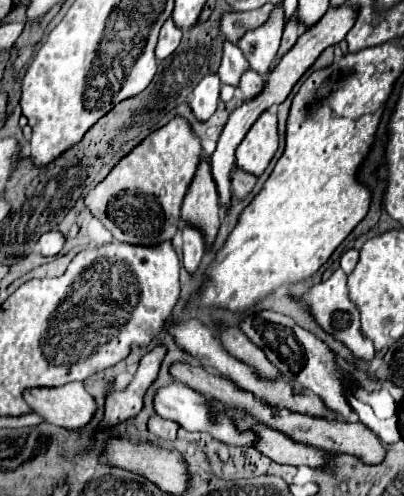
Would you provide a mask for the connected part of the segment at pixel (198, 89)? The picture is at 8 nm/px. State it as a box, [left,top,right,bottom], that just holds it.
[189,72,221,120]

